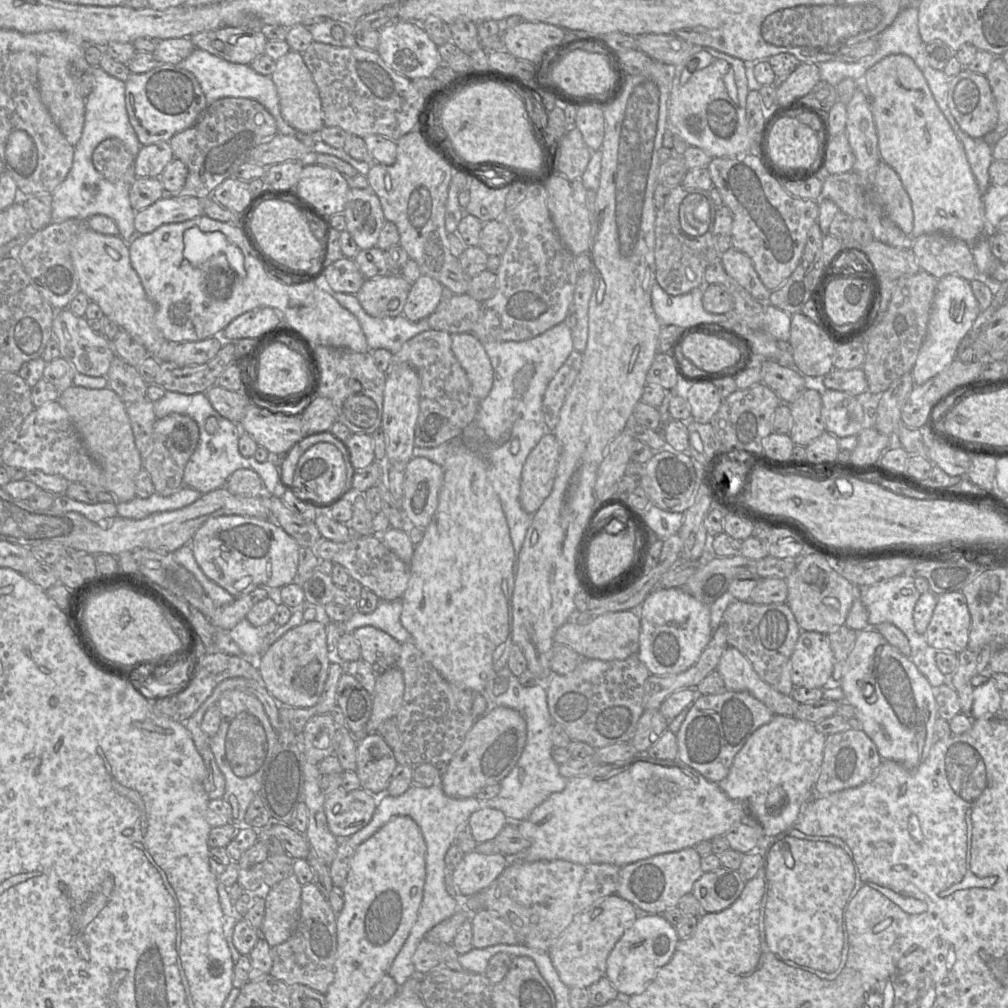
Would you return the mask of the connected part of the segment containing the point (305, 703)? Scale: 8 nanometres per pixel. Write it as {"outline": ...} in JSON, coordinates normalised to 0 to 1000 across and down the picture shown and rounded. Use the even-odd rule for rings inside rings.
{"outline":[[[310,615],[310,616],[305,616],[301,617],[297,621],[294,621],[292,623],[289,623],[286,625],[283,629],[281,629],[276,635],[274,635],[259,651],[255,654],[255,663],[258,667],[260,677],[266,687],[273,692],[273,694],[278,698],[278,699],[286,699],[289,701],[297,701],[297,702],[304,702],[304,701],[310,701],[312,700],[315,694],[316,691],[321,684],[321,679],[323,677],[323,674],[325,672],[325,665],[326,661],[329,656],[336,656],[334,654],[330,654],[327,651],[327,648],[325,647],[324,644],[324,633],[323,633],[323,619],[320,617],[317,617],[315,615]]]}

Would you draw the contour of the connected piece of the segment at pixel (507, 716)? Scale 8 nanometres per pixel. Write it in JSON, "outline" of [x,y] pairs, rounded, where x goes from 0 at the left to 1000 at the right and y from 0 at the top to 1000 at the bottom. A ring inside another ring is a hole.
{"outline":[[[500,700],[486,701],[479,710],[471,715],[462,728],[459,738],[444,756],[443,766],[437,774],[439,786],[447,792],[465,792],[471,791],[477,782],[496,777],[514,756],[521,741],[522,732],[522,715],[514,705]]]}

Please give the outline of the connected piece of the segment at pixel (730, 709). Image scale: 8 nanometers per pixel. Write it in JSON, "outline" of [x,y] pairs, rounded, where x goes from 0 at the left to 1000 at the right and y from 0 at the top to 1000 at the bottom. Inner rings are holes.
{"outline":[[[720,685],[715,688],[691,689],[671,728],[673,752],[701,774],[714,777],[722,769],[730,748],[754,720],[768,708],[742,687]]]}

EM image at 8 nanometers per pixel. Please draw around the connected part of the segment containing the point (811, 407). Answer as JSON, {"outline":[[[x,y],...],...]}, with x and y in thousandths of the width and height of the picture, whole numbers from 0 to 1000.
{"outline":[[[800,385],[783,403],[786,412],[783,433],[789,441],[800,443],[819,428],[813,387]]]}

